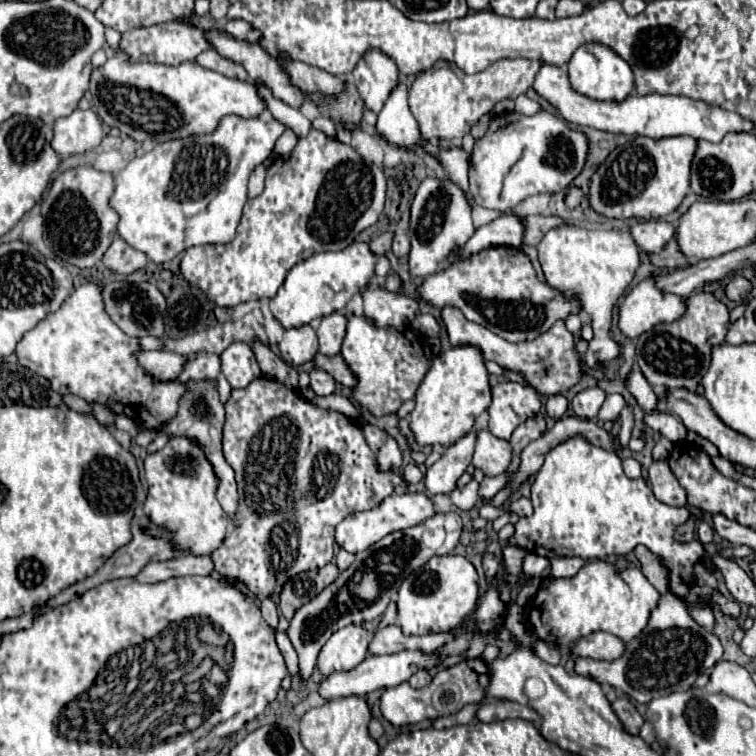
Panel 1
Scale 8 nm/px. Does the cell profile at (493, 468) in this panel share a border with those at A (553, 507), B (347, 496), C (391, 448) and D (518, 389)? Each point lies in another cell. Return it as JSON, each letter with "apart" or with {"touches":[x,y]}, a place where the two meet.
{"A":"apart","B":"apart","C":"apart","D":{"touches":[496,435]}}

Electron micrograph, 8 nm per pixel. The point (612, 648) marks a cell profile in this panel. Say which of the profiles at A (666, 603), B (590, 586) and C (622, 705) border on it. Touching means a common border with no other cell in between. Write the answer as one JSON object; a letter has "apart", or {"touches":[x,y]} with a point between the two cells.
{"A":{"touches":[600,659]},"B":{"touches":[602,631]},"C":"apart"}

